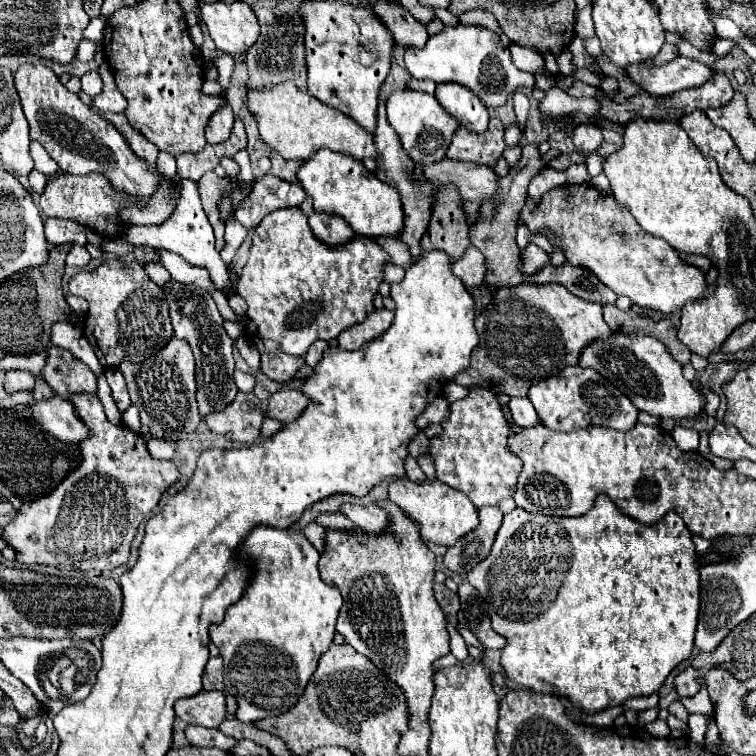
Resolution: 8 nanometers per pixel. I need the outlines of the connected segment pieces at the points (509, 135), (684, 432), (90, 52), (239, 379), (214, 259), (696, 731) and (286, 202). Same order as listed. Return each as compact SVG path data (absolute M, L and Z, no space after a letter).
M511 124L511 126L505 128L505 142L507 142L507 146L517 146L521 136L523 136L523 132L517 128L517 124Z
M677 426L677 428L673 430L673 440L675 440L675 444L677 444L683 452L695 452L697 446L699 446L699 432L693 430L693 428Z
M81 40L81 44L77 46L77 60L81 60L81 62L89 62L89 60L93 60L93 56L95 56L95 52L99 52L101 50L101 44L95 44L95 42L89 42L89 40Z
M235 370L233 380L235 380L237 388L239 388L239 390L245 390L245 392L251 392L251 390L253 390L253 386L255 386L255 378L253 378L251 374L241 372L241 370Z
M181 180L181 198L179 204L173 212L173 216L169 220L165 220L161 226L129 226L123 232L123 240L135 244L135 246L155 246L155 248L165 248L171 250L175 254L181 254L189 264L193 266L201 266L207 268L207 272L211 274L211 280L217 288L225 290L229 288L227 276L225 276L225 262L219 258L219 252L215 250L215 236L213 236L213 226L209 224L203 206L201 206L201 198L197 192L197 182L191 180Z
M691 714L691 716L689 716L689 728L691 728L689 738L691 738L691 740L697 740L699 744L703 744L703 736L705 736L705 732L707 732L709 720L711 720L711 716Z
M273 174L257 176L253 182L253 192L245 202L241 202L235 218L245 228L257 228L257 224L273 210L285 206L299 206L305 200L303 188L295 182L285 182Z

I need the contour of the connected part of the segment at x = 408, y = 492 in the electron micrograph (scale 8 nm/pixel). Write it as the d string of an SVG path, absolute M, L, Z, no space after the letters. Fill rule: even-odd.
M397 478L389 484L389 500L419 524L419 532L425 542L453 546L461 534L477 526L477 508L471 504L471 500L439 480L425 480L417 484L407 478Z

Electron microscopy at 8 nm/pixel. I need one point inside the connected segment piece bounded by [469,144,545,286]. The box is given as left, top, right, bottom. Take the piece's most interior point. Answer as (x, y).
(494, 234)

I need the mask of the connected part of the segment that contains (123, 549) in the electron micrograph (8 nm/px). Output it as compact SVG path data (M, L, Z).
M77 396L77 400L71 402L75 404L77 414L85 420L85 424L89 424L89 430L93 432L89 440L83 440L79 444L83 454L81 466L71 472L53 490L53 494L23 504L17 510L15 518L3 528L1 538L7 540L7 544L13 548L15 560L23 564L47 564L55 568L73 566L77 570L111 570L123 566L129 560L129 546L137 534L139 524L159 504L159 498L167 486L179 480L179 472L171 460L153 460L147 452L147 442L139 434L131 432L123 424L111 424L97 396Z

